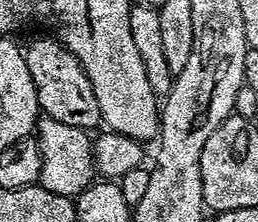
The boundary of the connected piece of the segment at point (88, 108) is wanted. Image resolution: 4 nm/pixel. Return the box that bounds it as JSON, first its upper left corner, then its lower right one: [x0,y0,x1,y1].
[23,36,102,130]

